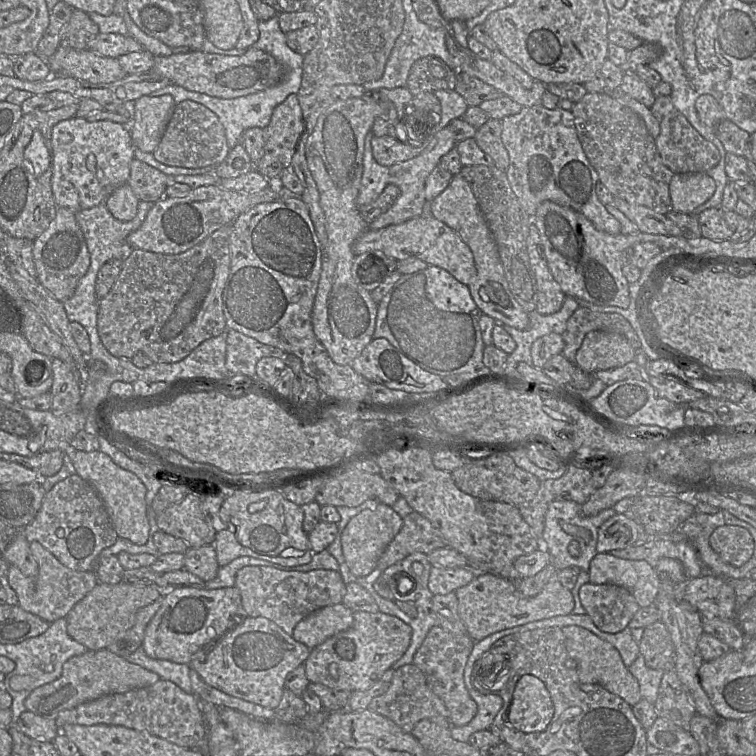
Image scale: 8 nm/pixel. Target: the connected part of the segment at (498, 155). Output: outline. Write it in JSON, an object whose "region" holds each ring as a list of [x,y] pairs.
{"region":[[[489,119],[477,129],[474,139],[480,149],[492,158],[494,165],[506,172],[509,166],[509,155],[502,143],[501,133],[501,120]]]}

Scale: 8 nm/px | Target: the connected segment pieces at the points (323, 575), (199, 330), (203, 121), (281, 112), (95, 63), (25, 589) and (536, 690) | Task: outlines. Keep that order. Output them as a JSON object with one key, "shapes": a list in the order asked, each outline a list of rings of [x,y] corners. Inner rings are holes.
{"shapes":[[[[245,566],[237,572],[235,586],[240,591],[242,606],[248,617],[265,617],[291,636],[298,622],[320,608],[342,603],[346,593],[340,572],[325,569],[302,572],[269,566]]],[[[226,224],[214,231],[198,245],[180,254],[160,254],[142,249],[133,249],[123,259],[122,269],[107,295],[99,300],[97,329],[105,348],[115,357],[132,358],[138,351],[144,352],[154,363],[175,363],[187,357],[203,341],[220,335],[227,330],[222,306],[222,292],[226,285],[231,264],[230,235],[232,224]]],[[[191,100],[177,103],[170,120],[167,123],[162,139],[154,150],[154,157],[169,166],[184,168],[216,168],[228,156],[231,148],[228,145],[225,128],[218,116],[206,106]]],[[[290,94],[274,109],[271,121],[264,129],[265,153],[253,169],[270,181],[277,181],[282,171],[291,166],[304,129],[298,94]]],[[[59,46],[48,63],[52,74],[71,76],[90,83],[111,83],[127,75],[118,59],[99,55],[89,49]]],[[[38,541],[29,543],[30,550],[38,563],[37,576],[25,576],[19,568],[9,565],[8,582],[16,592],[18,605],[22,609],[52,623],[59,618],[66,617],[74,605],[95,587],[98,578],[94,571],[73,571],[67,568]]],[[[523,675],[513,692],[508,723],[524,733],[542,732],[553,714],[553,702],[545,684],[533,675]]]]}

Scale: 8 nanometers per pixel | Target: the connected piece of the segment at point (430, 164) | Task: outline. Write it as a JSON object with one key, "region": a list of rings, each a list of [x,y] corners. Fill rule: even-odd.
{"region":[[[448,125],[434,134],[428,146],[419,155],[410,160],[390,166],[388,184],[391,183],[396,185],[400,190],[400,194],[386,212],[369,224],[369,229],[378,230],[390,225],[401,224],[412,218],[421,216],[426,201],[426,180],[434,168],[438,166],[441,157],[447,154],[455,146],[455,135],[451,126]]]}

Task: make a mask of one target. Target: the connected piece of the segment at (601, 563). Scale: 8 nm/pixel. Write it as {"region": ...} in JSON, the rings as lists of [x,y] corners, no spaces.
{"region":[[[597,553],[590,563],[589,582],[593,584],[616,584],[626,588],[635,597],[640,607],[654,605],[659,592],[660,576],[645,560],[630,560],[609,553]]]}

